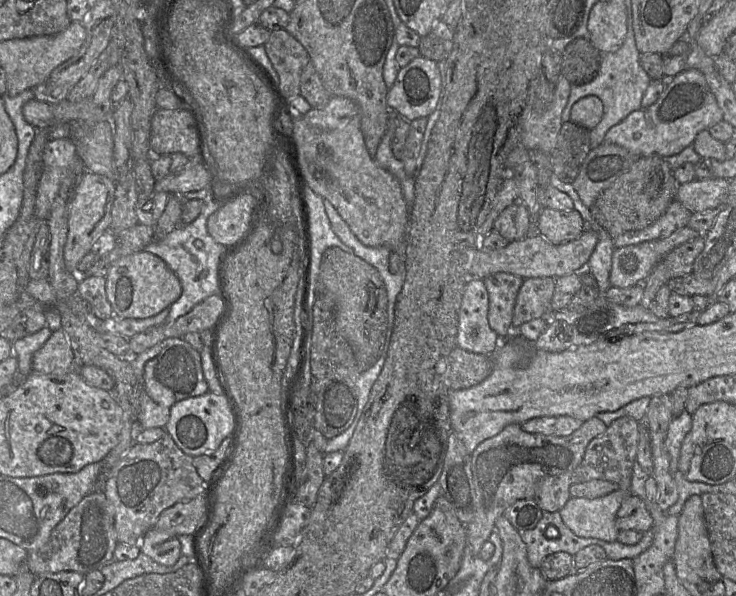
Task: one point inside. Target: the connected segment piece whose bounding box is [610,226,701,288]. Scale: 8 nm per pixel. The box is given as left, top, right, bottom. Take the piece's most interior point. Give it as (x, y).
(631, 265)

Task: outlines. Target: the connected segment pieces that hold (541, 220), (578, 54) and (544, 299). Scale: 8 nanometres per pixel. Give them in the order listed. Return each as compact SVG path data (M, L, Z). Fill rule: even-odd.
M543 208L537 222L537 233L554 245L574 241L585 231L586 222L576 210Z
M577 38L561 52L560 74L571 85L587 84L598 75L602 55L590 38Z
M530 278L524 279L516 297L512 326L518 328L533 319L543 318L550 310L554 296L555 279Z

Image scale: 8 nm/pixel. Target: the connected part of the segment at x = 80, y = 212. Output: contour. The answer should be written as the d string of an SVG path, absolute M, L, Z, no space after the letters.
M88 170L80 177L68 204L68 234L64 247L64 261L68 271L76 273L76 266L80 260L91 251L97 238L110 229L114 194L113 179Z

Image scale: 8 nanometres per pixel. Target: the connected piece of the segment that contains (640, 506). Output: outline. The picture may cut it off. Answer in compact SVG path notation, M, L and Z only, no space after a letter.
M629 494L622 502L617 514L616 525L620 531L636 530L645 533L653 526L653 518L646 502Z

